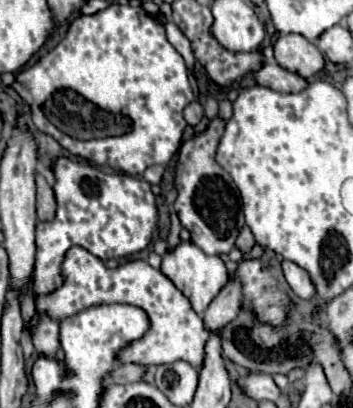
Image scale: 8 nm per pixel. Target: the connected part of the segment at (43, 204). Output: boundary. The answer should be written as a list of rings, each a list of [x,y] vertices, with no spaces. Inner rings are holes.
[[[36,174],[36,212],[38,220],[52,220],[56,212],[56,200],[54,200],[54,190],[46,182],[44,176]]]

